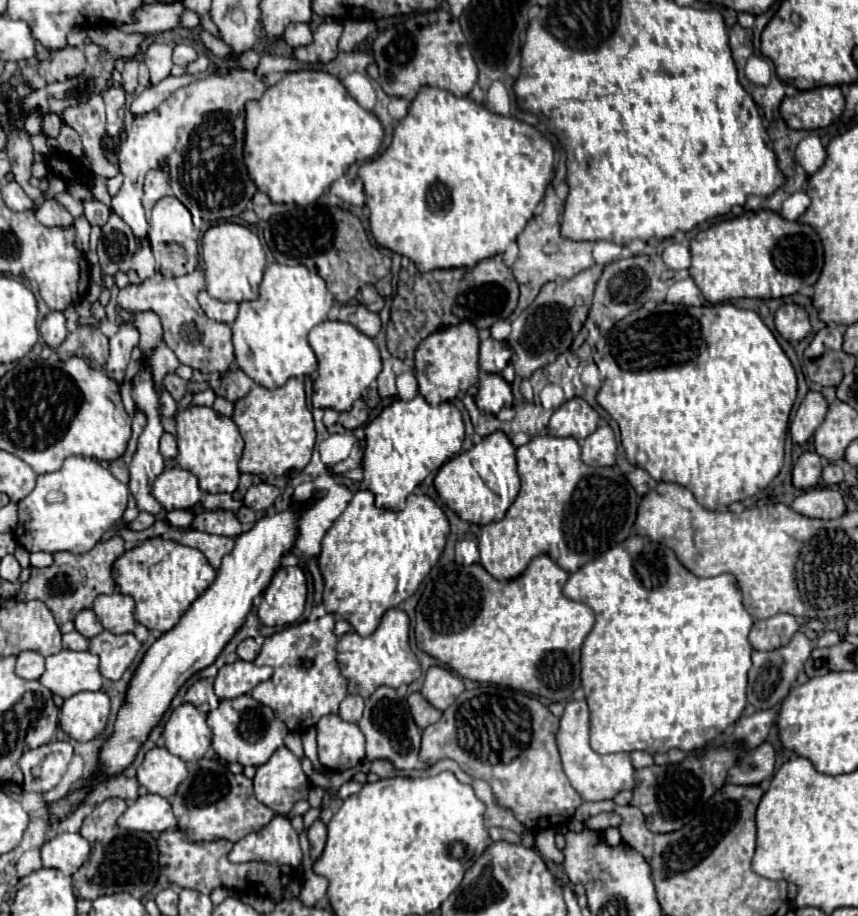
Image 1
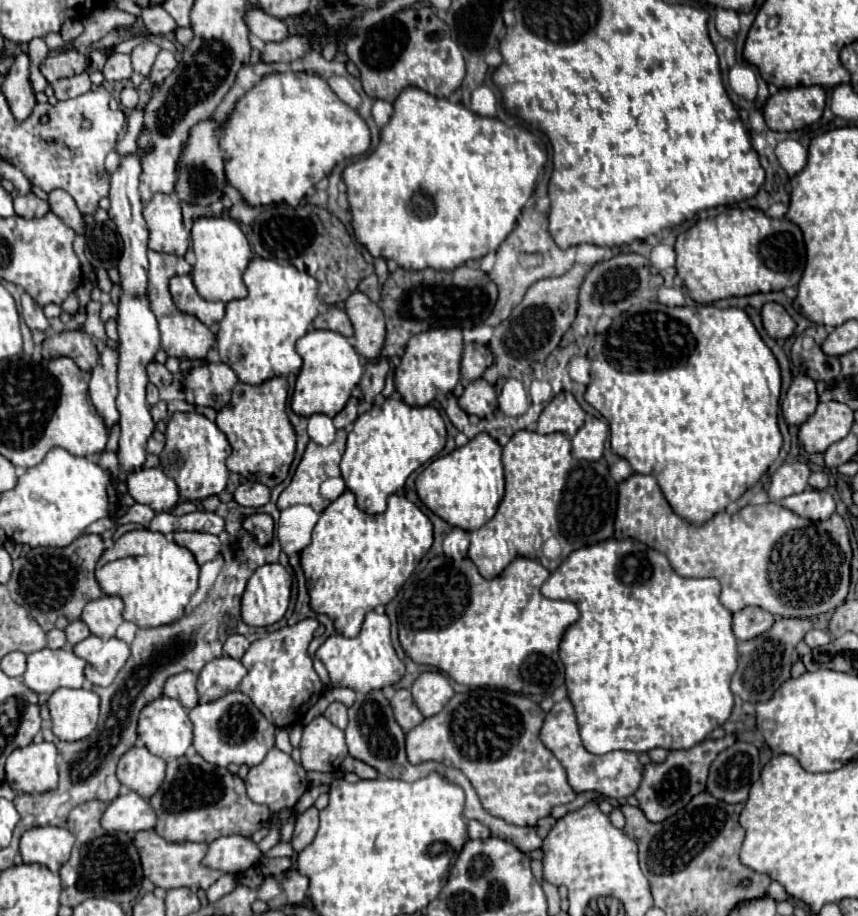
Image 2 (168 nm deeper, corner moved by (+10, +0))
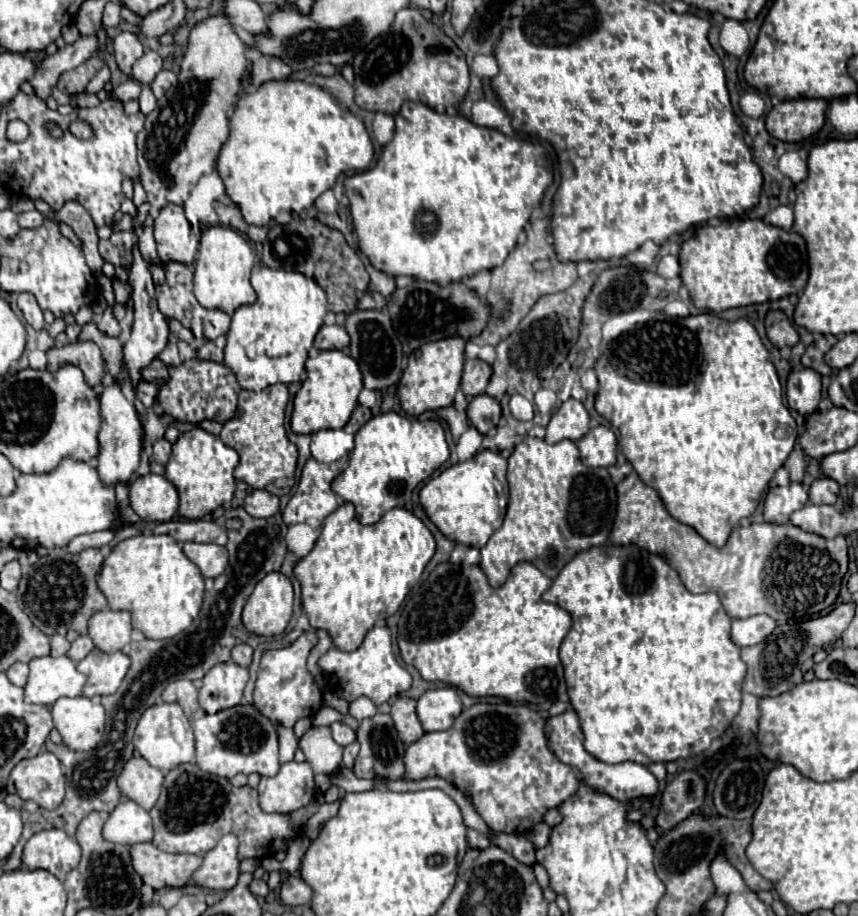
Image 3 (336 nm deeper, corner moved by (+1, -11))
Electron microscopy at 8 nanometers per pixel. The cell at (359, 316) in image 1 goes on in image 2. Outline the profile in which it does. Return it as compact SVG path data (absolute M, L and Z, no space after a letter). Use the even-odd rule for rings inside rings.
M328 307L326 313L318 315L314 319L314 327L316 329L330 329L330 331L338 331L342 333L344 337L354 337L354 327L352 327L352 321L350 317L346 315L344 309L340 307Z

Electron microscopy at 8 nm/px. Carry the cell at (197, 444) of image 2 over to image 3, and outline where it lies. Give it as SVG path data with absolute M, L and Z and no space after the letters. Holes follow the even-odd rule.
M193 428L191 432L181 434L179 440L173 444L171 460L165 464L165 478L179 492L179 514L189 520L199 520L225 502L231 502L235 492L233 470L237 464L237 452L203 428Z

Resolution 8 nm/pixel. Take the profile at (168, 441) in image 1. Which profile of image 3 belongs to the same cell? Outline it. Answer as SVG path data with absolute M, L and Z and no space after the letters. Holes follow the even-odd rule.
M165 438L157 440L157 442L153 444L153 458L155 458L155 462L167 464L169 456L171 456L171 444L169 444Z

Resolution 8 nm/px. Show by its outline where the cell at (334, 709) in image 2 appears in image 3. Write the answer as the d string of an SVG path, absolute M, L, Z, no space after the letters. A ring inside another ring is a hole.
M333 722L329 728L333 732L333 740L339 746L347 746L347 744L351 744L355 740L355 732L347 724L343 724L343 722Z

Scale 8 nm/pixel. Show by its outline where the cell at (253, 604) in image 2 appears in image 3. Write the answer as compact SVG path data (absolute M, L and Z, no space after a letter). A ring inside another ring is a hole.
M281 572L267 574L257 582L243 608L243 626L259 636L279 636L293 614L293 586Z

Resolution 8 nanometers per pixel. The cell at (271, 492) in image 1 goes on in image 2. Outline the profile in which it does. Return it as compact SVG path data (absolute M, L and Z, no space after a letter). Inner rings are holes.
M246 481L234 491L234 501L242 507L262 507L270 501L270 489L262 483Z

